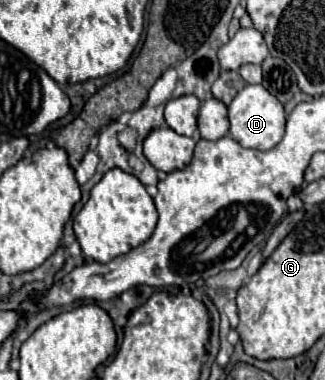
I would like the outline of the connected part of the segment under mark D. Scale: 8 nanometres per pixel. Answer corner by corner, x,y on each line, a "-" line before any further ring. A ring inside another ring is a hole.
262,84
244,86
228,106
228,116
230,116
230,136
244,148
270,150
284,136
284,124
286,124
284,106
276,96
268,94
268,90
264,90

